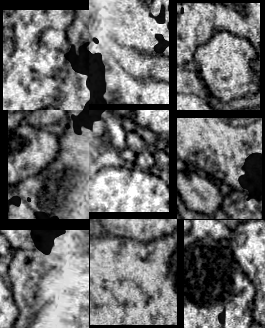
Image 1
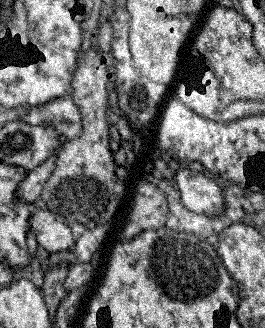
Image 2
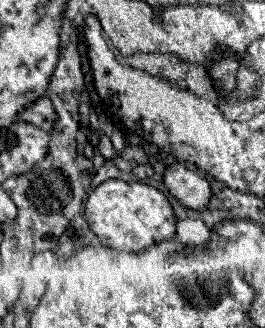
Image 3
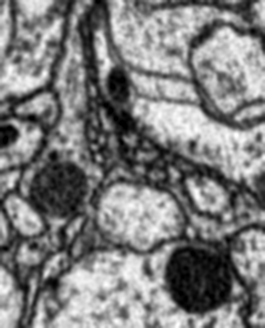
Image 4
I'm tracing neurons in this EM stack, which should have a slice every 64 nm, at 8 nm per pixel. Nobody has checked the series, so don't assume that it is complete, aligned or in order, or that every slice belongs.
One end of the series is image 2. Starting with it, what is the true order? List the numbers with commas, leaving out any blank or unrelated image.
2, 4, 1, 3

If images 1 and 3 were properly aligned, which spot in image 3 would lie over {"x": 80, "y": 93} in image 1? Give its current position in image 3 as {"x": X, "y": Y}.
{"x": 69, "y": 77}

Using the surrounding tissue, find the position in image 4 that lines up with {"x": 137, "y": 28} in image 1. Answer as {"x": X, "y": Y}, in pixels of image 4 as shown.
{"x": 145, "y": 39}

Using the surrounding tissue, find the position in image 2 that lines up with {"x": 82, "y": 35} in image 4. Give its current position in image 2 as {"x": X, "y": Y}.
{"x": 104, "y": 47}

